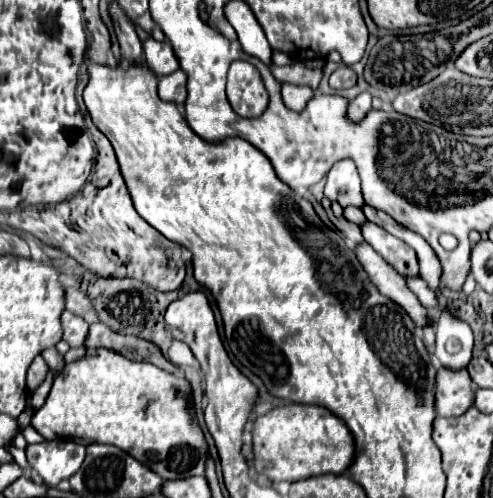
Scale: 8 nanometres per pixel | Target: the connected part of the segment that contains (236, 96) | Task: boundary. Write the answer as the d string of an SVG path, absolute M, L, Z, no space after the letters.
M244 60L230 64L226 95L234 112L246 118L260 116L269 102L268 93L259 72L252 64Z

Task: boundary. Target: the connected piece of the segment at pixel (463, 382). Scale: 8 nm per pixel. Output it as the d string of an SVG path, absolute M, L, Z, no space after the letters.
M438 368L436 376L436 412L438 416L462 416L474 404L474 388L468 370L452 372Z

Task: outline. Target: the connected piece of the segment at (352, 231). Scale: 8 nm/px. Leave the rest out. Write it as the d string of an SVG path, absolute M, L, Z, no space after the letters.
M328 212L328 216L330 216L330 222L336 226L336 230L344 236L346 244L358 244L358 242L362 242L362 236L360 236L360 226L356 226L356 224L348 222L344 216L336 218L332 212Z

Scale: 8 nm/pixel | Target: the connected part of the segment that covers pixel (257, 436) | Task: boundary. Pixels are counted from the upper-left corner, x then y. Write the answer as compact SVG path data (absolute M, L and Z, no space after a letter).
M284 404L258 416L252 428L254 466L272 482L296 482L316 474L342 474L352 462L354 440L340 418L322 406Z

